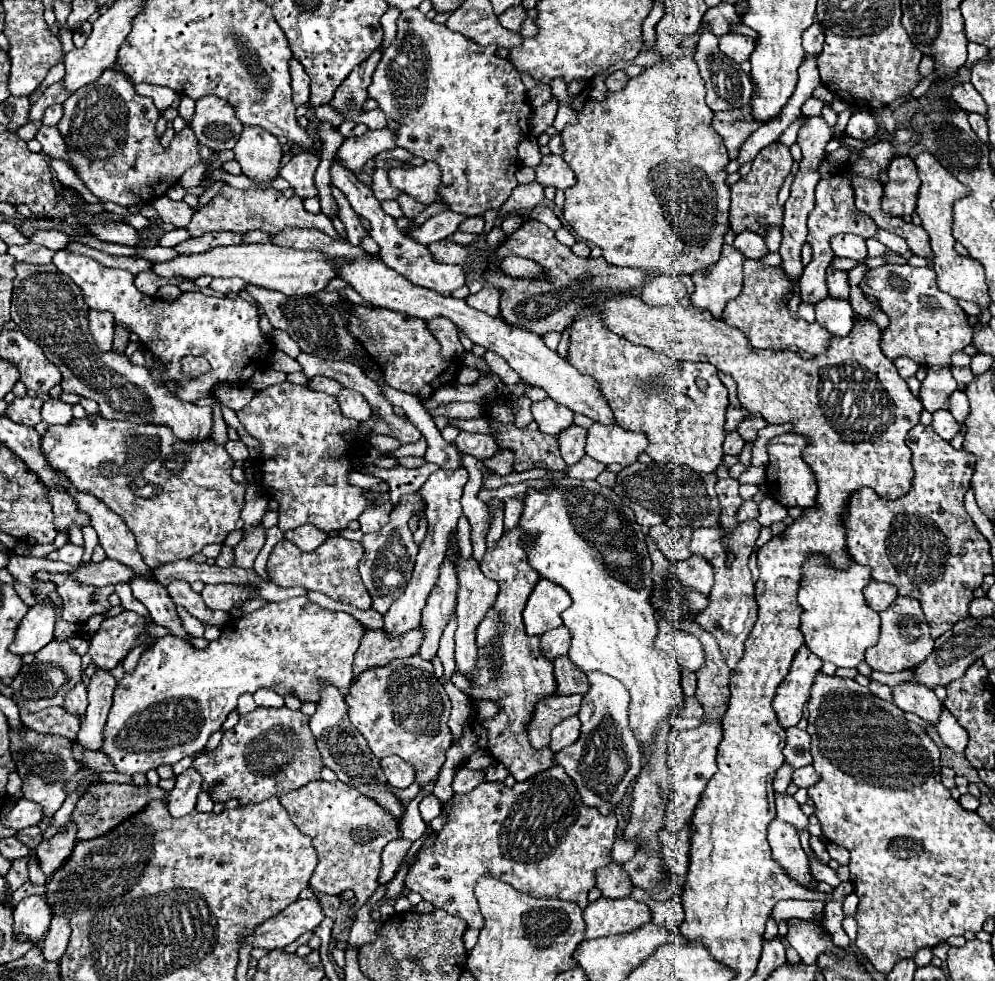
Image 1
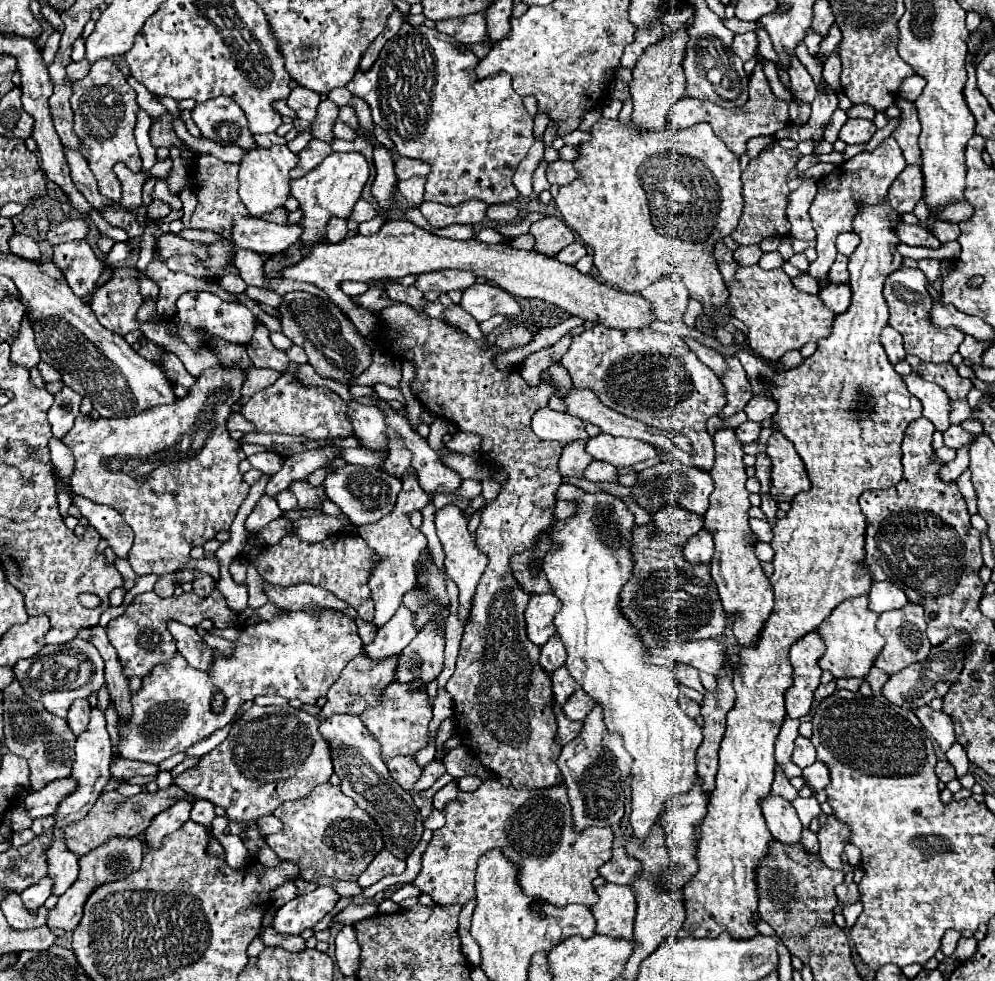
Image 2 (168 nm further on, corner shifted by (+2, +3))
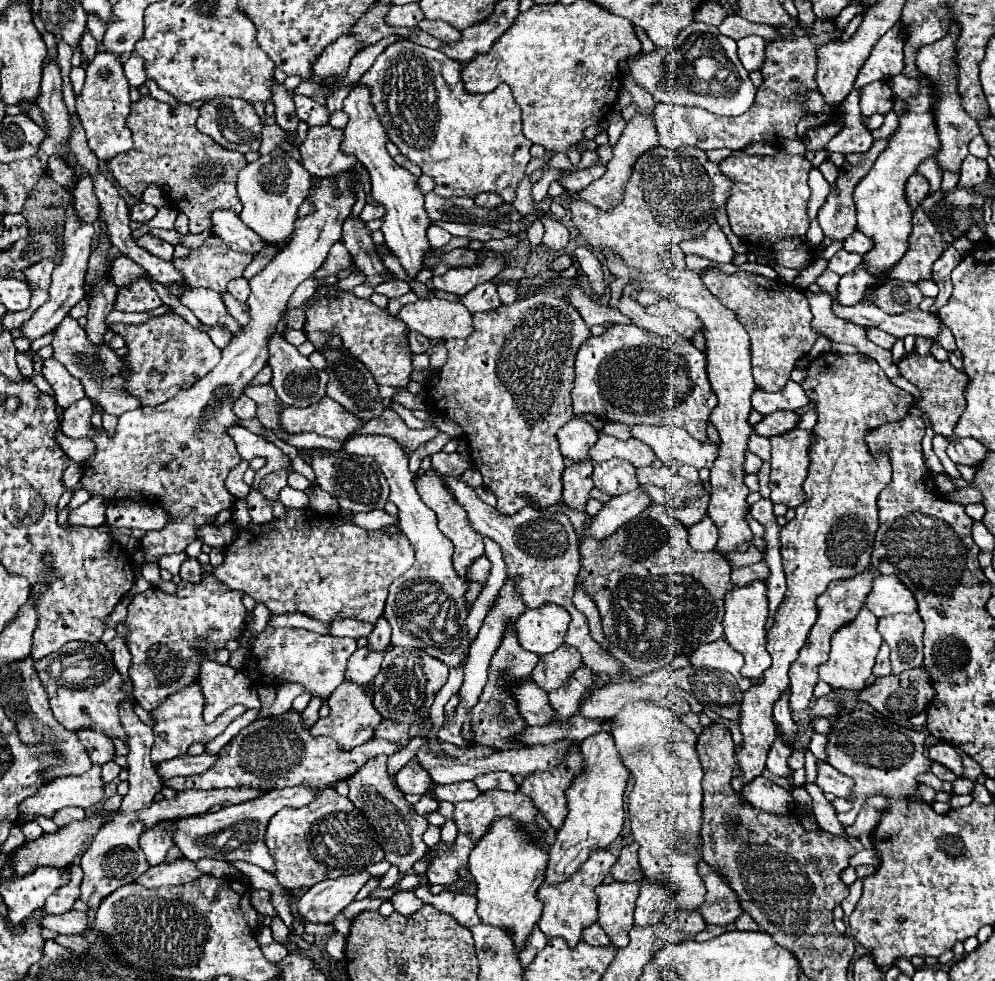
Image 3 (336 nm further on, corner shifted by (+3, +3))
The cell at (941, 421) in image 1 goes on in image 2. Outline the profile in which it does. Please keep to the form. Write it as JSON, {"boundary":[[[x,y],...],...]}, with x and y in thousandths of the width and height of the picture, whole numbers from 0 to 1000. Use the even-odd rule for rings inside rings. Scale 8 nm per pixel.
{"boundary":[[[954,434],[954,438],[948,442],[948,446],[950,446],[950,455],[958,457],[958,459],[964,459],[980,449],[980,444],[970,440],[966,434]]]}

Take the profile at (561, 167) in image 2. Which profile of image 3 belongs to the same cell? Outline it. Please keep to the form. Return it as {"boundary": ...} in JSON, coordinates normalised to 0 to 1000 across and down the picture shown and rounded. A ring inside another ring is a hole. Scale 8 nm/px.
{"boundary":[[[593,169],[587,173],[575,173],[575,175],[567,175],[561,181],[561,188],[565,188],[571,196],[583,196],[587,194],[593,186],[601,183],[607,177],[607,169]]]}

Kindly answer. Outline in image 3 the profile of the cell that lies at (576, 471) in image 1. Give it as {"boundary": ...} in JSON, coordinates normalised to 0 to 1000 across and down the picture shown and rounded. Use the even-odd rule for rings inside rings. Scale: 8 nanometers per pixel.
{"boundary":[[[609,469],[597,473],[597,495],[613,506],[623,506],[639,499],[643,493],[639,491],[639,477],[627,469]]]}

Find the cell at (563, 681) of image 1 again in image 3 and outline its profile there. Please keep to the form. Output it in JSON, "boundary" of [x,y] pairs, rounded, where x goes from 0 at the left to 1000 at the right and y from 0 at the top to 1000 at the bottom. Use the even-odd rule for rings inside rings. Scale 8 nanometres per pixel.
{"boundary":[[[573,689],[561,703],[555,703],[551,707],[551,714],[553,714],[553,720],[561,724],[563,732],[573,732],[581,726],[583,712],[587,709],[587,705],[589,705],[589,699],[581,695],[577,689]]]}

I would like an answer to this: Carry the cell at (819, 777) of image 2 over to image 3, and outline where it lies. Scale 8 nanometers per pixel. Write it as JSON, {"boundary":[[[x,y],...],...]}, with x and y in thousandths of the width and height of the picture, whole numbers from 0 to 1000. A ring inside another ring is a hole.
{"boundary":[[[822,775],[822,793],[820,793],[820,799],[828,805],[828,807],[834,807],[838,811],[852,811],[856,807],[856,795],[848,789],[844,789],[842,785],[838,785],[834,779]]]}

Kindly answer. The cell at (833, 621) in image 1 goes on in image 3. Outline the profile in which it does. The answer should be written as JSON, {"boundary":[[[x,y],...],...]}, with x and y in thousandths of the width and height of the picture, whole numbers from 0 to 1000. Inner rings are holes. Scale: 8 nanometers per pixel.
{"boundary":[[[866,618],[862,628],[856,634],[844,638],[836,646],[834,671],[832,671],[832,675],[824,677],[824,681],[822,681],[824,693],[832,695],[838,703],[846,701],[846,703],[864,705],[864,703],[870,701],[870,695],[872,695],[872,691],[876,687],[876,679],[878,679],[880,667],[882,667],[882,663],[886,659],[886,648],[880,642],[880,634],[882,634],[882,630],[876,628],[874,622],[870,622],[870,618]]]}

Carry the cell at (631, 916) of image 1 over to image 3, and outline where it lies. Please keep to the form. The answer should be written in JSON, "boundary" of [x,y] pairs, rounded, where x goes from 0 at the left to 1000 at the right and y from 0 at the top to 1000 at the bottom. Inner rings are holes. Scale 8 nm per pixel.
{"boundary":[[[613,899],[599,903],[601,942],[621,966],[627,966],[633,960],[631,950],[637,944],[637,926],[641,911],[643,899]]]}

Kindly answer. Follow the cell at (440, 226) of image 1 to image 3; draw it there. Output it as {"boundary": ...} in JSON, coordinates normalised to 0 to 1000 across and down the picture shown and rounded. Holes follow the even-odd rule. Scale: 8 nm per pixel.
{"boundary":[[[486,196],[486,198],[476,200],[476,206],[478,206],[478,210],[482,210],[482,212],[498,212],[501,208],[505,208],[503,200],[501,200],[501,198],[494,198],[494,196]]]}

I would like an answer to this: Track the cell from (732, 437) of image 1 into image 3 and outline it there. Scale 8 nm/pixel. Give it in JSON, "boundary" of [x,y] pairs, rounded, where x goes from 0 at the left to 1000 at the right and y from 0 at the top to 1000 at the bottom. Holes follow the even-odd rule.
{"boundary":[[[776,420],[758,434],[758,440],[774,446],[774,444],[782,444],[796,438],[800,430],[802,430],[802,424],[798,420]]]}

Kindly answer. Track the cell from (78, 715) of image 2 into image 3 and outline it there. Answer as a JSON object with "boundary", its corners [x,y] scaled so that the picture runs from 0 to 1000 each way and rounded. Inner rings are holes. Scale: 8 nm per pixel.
{"boundary":[[[80,742],[80,744],[76,744],[76,748],[78,748],[80,758],[86,762],[92,779],[105,779],[105,777],[113,775],[115,760],[107,748],[96,746],[92,742]]]}

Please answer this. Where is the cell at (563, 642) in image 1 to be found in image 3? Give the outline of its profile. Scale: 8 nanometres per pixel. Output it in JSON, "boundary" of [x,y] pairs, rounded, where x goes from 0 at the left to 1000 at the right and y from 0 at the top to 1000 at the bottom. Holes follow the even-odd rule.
{"boundary":[[[565,656],[553,667],[543,669],[543,675],[539,677],[535,685],[535,693],[549,705],[563,701],[573,687],[577,687],[585,679],[583,665],[571,656]]]}

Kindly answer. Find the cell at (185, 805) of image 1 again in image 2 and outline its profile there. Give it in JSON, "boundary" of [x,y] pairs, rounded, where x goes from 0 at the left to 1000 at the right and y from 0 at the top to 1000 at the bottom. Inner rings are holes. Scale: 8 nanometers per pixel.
{"boundary":[[[182,815],[176,822],[172,822],[170,826],[158,830],[158,834],[154,834],[152,842],[144,850],[148,862],[156,864],[156,866],[162,864],[164,854],[178,848],[190,836],[190,828],[192,828],[192,818]]]}

